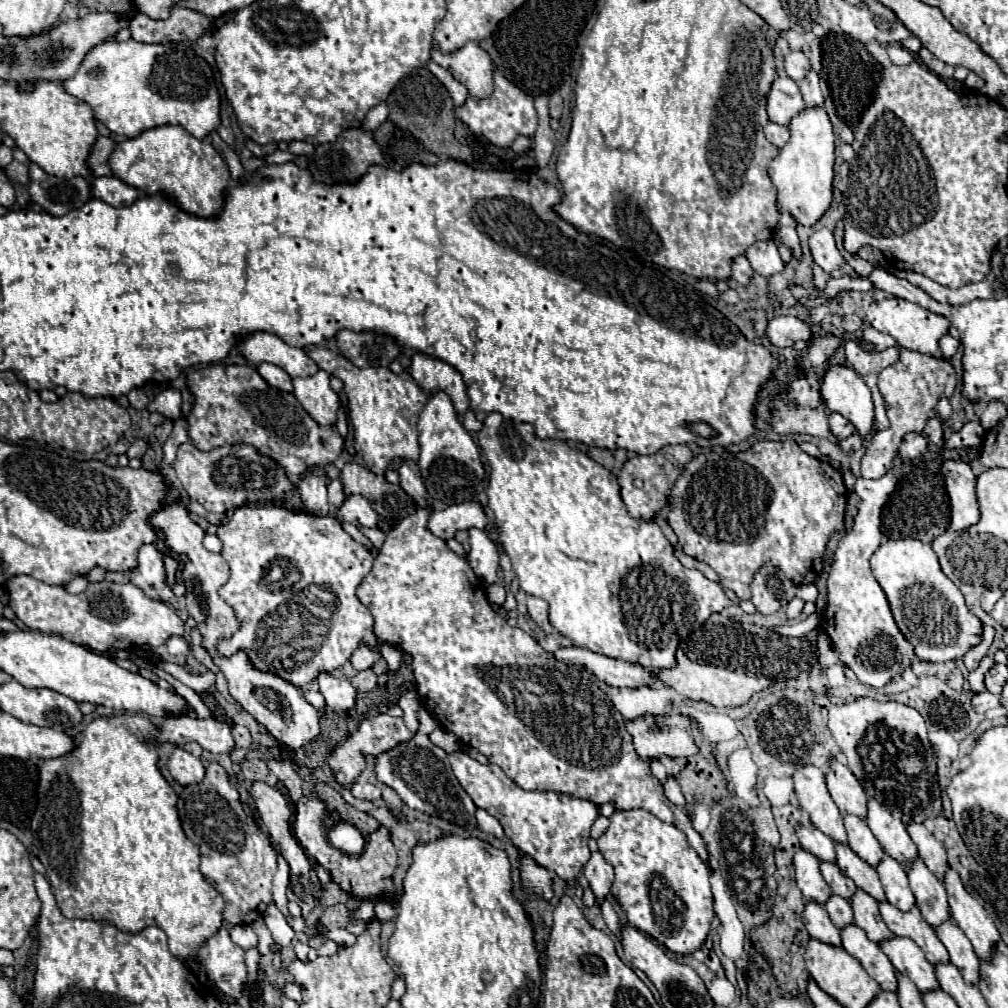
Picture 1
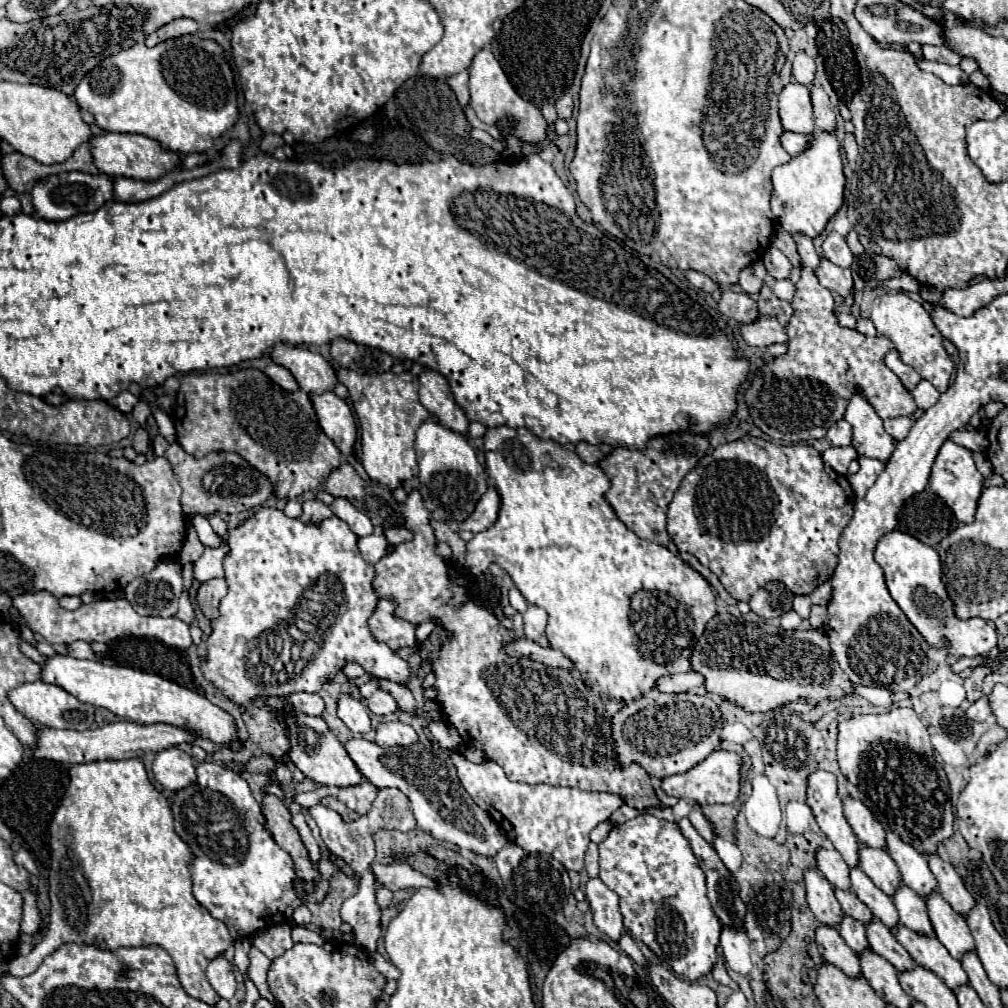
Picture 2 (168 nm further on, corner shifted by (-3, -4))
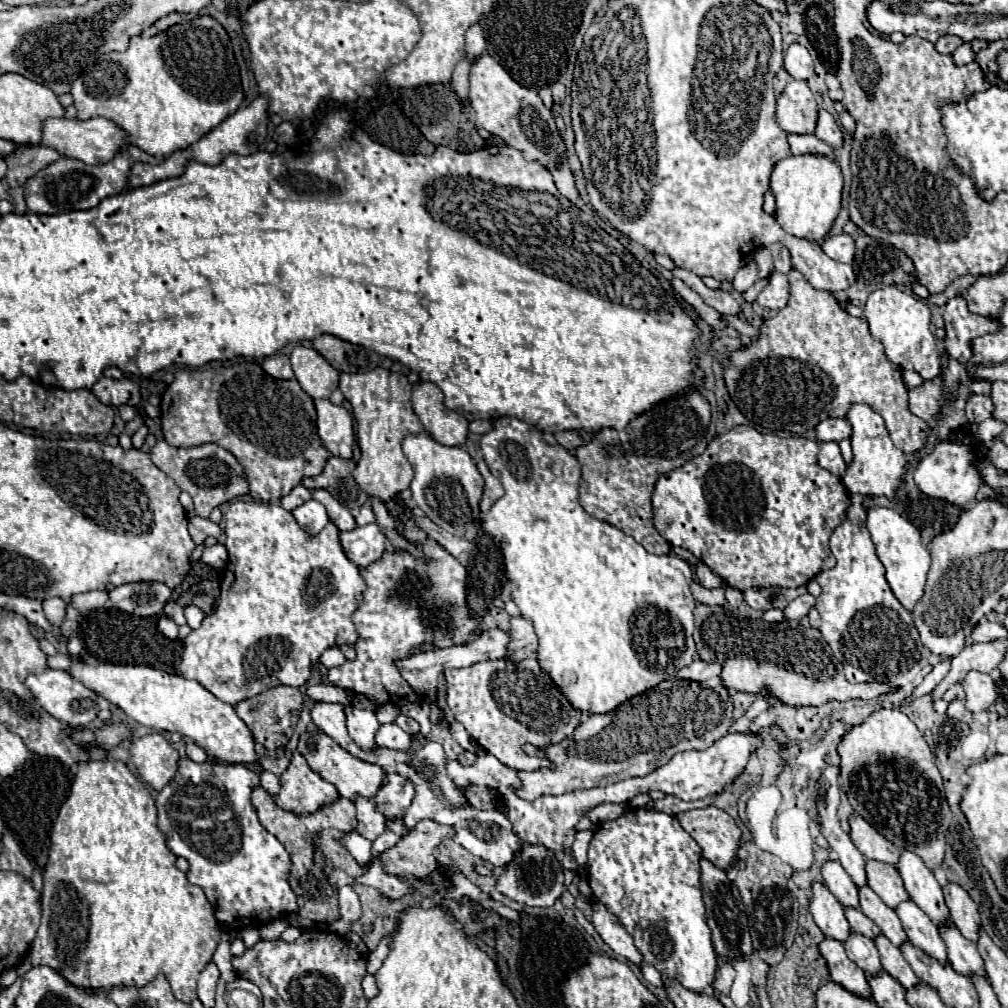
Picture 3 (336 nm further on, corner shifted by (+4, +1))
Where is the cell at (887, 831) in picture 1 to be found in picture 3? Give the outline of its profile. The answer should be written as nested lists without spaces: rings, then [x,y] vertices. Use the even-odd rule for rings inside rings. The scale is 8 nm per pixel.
[[[902,850],[896,868],[904,880],[904,888],[910,900],[914,900],[936,924],[948,920],[948,908],[942,898],[942,888],[936,882],[932,870],[920,860],[920,856],[912,854],[910,850]]]

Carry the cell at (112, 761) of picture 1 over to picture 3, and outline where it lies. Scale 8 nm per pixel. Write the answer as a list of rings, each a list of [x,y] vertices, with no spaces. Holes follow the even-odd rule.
[[[86,760],[78,764],[78,772],[76,778],[72,782],[70,788],[70,796],[66,798],[66,802],[60,806],[58,818],[52,826],[52,834],[50,834],[50,856],[48,856],[48,864],[44,868],[44,892],[42,892],[42,922],[38,928],[38,934],[32,942],[30,948],[30,960],[34,966],[38,964],[46,964],[58,972],[62,972],[62,976],[66,980],[70,980],[72,984],[84,986],[84,988],[112,988],[112,986],[144,986],[148,984],[158,972],[166,974],[172,992],[178,1000],[182,1002],[192,1002],[196,1000],[196,986],[198,986],[198,974],[202,972],[202,968],[212,960],[212,954],[220,942],[220,928],[218,928],[218,920],[214,918],[214,910],[210,908],[210,902],[206,900],[204,892],[196,886],[192,886],[186,880],[186,874],[182,870],[176,868],[176,856],[168,850],[166,846],[166,838],[158,828],[158,814],[156,814],[156,804],[152,794],[148,792],[148,788],[134,776],[134,772],[120,760]]]

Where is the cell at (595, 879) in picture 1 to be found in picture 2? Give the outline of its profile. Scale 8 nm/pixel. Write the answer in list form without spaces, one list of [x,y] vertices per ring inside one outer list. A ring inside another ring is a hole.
[[[599,877],[589,879],[585,885],[585,895],[591,905],[593,921],[601,933],[605,933],[611,941],[619,943],[625,933],[623,915],[619,911],[619,897],[613,893]]]

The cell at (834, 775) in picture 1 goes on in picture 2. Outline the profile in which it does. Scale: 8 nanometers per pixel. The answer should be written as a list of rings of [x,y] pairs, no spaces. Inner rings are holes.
[[[853,797],[843,799],[843,807],[845,807],[845,817],[853,827],[859,843],[865,847],[885,849],[887,845],[885,829],[877,823],[873,813],[859,799],[853,799]]]

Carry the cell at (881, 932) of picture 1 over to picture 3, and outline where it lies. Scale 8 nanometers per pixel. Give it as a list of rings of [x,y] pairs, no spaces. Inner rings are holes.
[[[876,936],[874,938],[874,944],[880,952],[880,962],[882,962],[882,968],[894,976],[904,988],[912,988],[918,984],[918,978],[916,974],[912,972],[912,968],[908,966],[908,962],[904,960],[902,952],[898,946],[894,946],[886,936]]]

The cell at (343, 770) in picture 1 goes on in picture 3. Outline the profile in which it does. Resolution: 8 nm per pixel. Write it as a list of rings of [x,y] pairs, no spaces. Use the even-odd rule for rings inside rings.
[[[382,724],[376,732],[376,744],[382,748],[394,750],[408,750],[410,748],[410,734],[406,734],[398,724]]]

